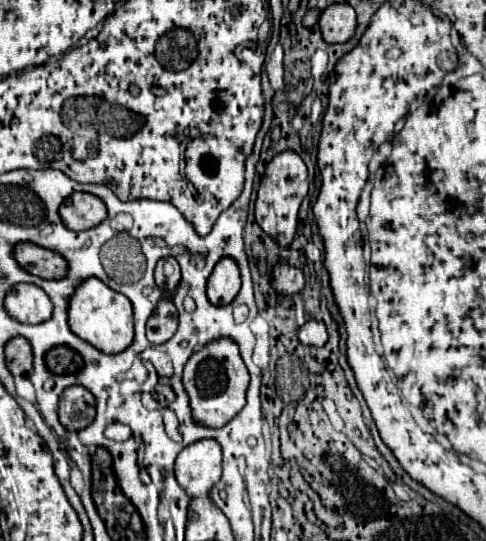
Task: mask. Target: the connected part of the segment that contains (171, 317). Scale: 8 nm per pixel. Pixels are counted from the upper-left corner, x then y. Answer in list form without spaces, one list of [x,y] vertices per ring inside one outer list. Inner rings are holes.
[[[161,300],[153,310],[151,318],[147,320],[147,340],[151,344],[167,342],[177,330],[179,314],[171,300]]]

